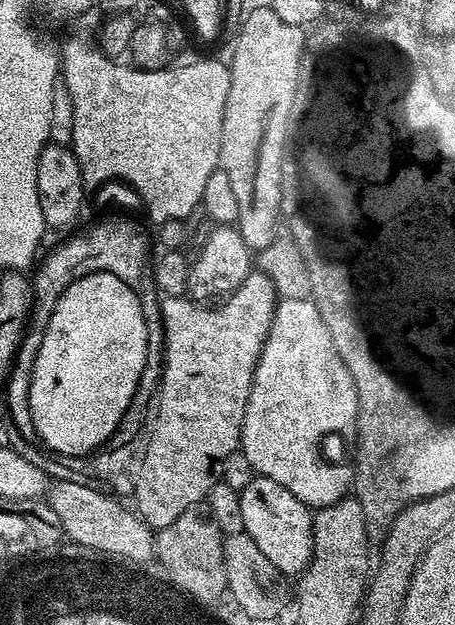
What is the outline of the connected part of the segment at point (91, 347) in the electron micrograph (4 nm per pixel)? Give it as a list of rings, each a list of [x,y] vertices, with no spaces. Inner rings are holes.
[[[95,272],[73,281],[60,295],[59,299],[50,308],[51,316],[47,319],[47,328],[43,331],[43,340],[38,340],[36,353],[29,363],[29,378],[27,379],[28,407],[32,411],[32,425],[35,426],[35,434],[38,441],[44,443],[46,450],[60,451],[60,456],[86,456],[92,449],[99,449],[110,440],[118,430],[124,416],[132,410],[136,402],[135,390],[139,387],[139,378],[147,367],[147,319],[143,316],[143,307],[135,296],[136,288],[132,284],[124,282],[121,277],[115,277],[113,273]]]

